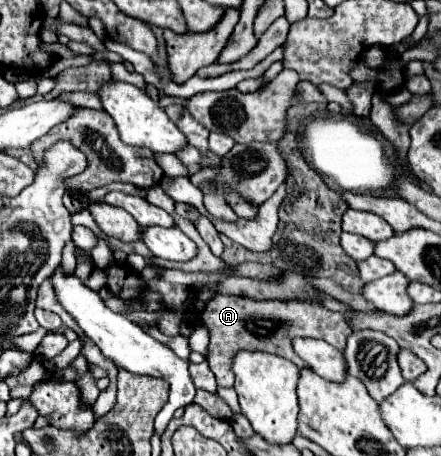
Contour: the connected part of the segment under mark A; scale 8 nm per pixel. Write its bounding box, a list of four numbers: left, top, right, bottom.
[188,294,352,386]

